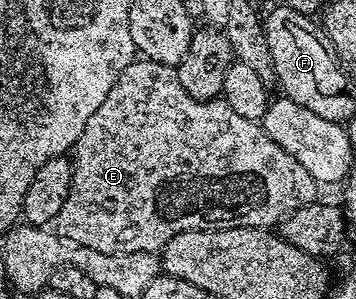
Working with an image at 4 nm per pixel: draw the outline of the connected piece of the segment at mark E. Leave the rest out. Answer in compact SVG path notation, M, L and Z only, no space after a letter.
M135 59L115 79L115 87L107 91L107 99L99 103L95 115L87 119L87 127L79 135L75 148L71 153L73 162L73 183L67 195L67 203L59 211L55 222L56 232L69 241L79 243L83 247L95 247L95 251L108 253L130 253L131 251L147 251L157 253L165 248L165 244L175 235L183 235L183 231L196 229L230 229L231 227L251 227L252 229L272 230L280 226L282 219L290 217L295 211L314 204L318 200L317 189L319 182L275 139L266 135L264 128L251 119L243 119L243 115L231 111L231 107L224 99L211 101L196 101L183 91L183 83L179 83L174 66L164 65L158 61Z

